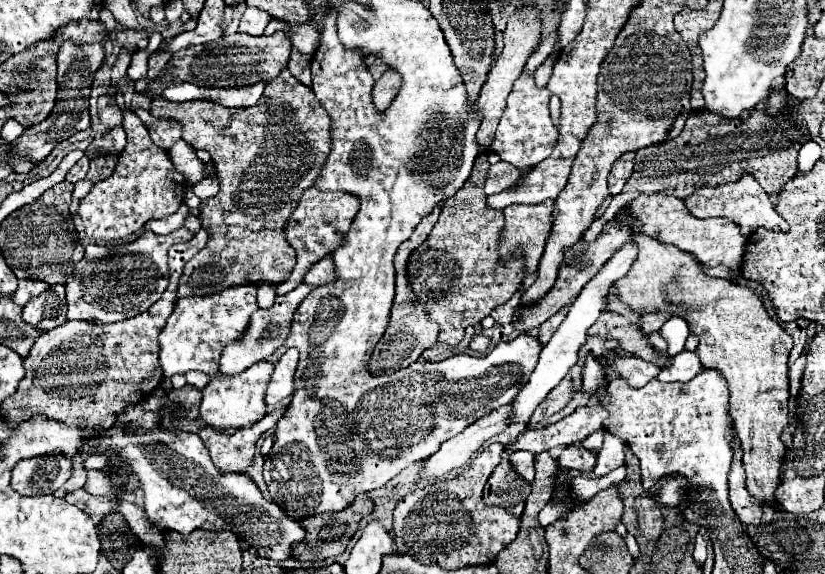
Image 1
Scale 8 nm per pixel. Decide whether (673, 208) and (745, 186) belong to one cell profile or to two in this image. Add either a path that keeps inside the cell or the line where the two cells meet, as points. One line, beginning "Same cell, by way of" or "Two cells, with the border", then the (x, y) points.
Two cells, with the border (683, 200), (687, 210), (694, 217), (726, 217), (726, 219), (730, 219), (730, 221), (738, 224), (742, 235), (747, 238)

